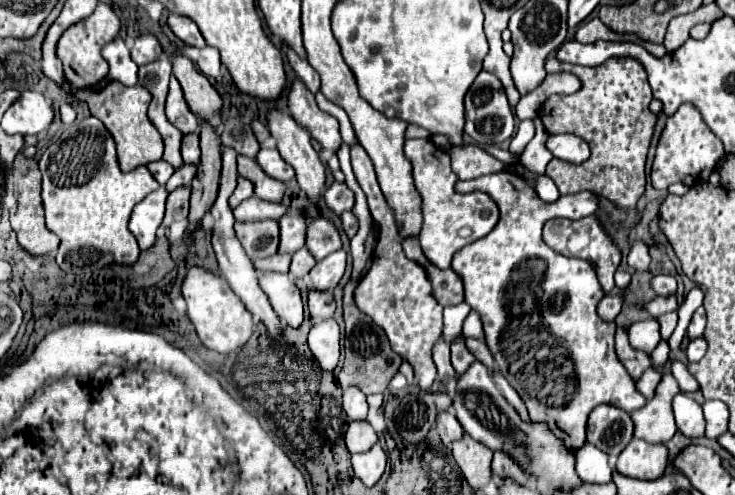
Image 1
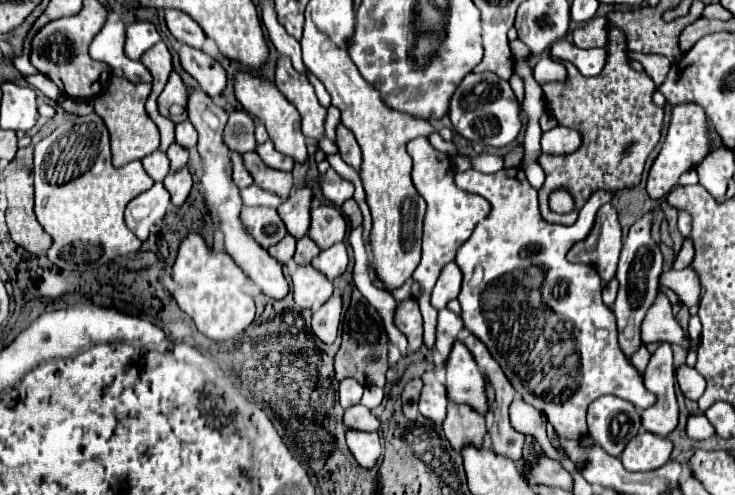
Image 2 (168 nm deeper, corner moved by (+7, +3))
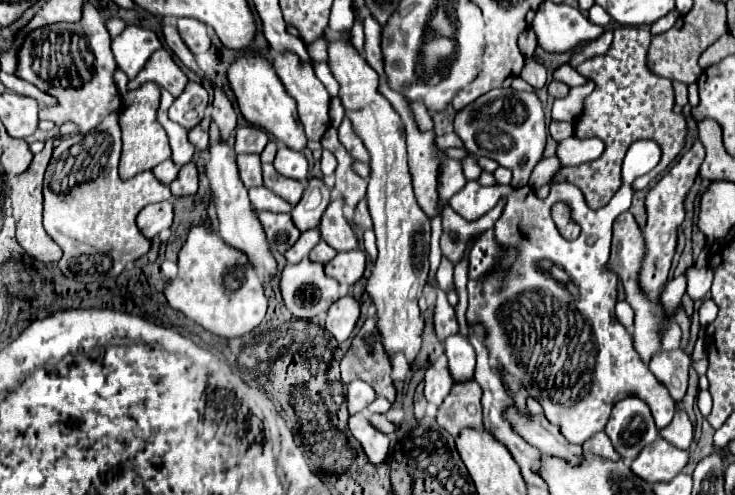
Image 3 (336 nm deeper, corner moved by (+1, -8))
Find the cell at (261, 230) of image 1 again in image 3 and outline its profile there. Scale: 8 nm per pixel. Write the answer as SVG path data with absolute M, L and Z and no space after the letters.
M259 212L259 222L267 234L269 248L275 252L287 252L299 238L299 228L293 224L291 214L273 214L273 212Z

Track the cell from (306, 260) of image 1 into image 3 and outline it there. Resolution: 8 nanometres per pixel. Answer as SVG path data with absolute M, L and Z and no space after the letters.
M321 240L321 242L319 242L319 244L317 244L313 250L311 250L309 258L313 258L315 262L323 262L323 264L327 264L327 262L329 262L329 260L331 260L335 254L337 254L337 252L335 252L335 250L333 250L329 244L325 244L325 242Z

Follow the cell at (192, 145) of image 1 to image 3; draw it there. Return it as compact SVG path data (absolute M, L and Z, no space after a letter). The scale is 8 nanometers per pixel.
M203 118L195 128L189 130L189 140L199 150L205 150L207 144L209 144L209 124L211 124L211 120L209 118Z

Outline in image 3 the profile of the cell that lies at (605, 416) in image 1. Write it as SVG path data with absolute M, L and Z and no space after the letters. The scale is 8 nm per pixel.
M627 396L615 404L605 432L625 464L633 462L635 456L659 436L649 406L637 396Z

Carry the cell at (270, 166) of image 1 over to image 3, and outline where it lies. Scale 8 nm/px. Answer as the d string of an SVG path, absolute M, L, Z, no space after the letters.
M279 146L273 166L277 168L279 174L287 178L295 178L295 180L305 180L309 174L309 164L303 152L295 152L287 146Z

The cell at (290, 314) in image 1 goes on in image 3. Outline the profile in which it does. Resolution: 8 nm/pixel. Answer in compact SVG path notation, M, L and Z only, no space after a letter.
M219 142L217 146L209 148L209 162L207 162L207 178L211 184L211 192L215 196L215 208L217 208L217 220L219 220L219 234L221 238L235 246L237 250L245 252L251 260L255 268L263 268L263 272L273 274L277 264L275 258L269 252L261 222L257 220L257 214L253 212L249 198L247 198L247 188L241 184L239 180L239 172L237 172L237 164L235 158L231 156L231 148L225 142Z

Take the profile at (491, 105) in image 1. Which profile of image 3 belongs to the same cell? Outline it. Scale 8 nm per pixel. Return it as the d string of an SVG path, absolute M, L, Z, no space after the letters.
M497 88L469 104L455 118L455 132L473 156L485 156L513 172L511 188L527 186L537 162L543 158L547 126L543 104L535 92L517 92L513 88Z

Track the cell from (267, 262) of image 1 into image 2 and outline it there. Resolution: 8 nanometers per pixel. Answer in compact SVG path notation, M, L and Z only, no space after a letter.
M287 235L285 239L281 239L277 245L269 247L267 251L269 251L271 257L275 257L281 265L285 265L285 263L293 257L293 253L295 253L295 239L293 239L291 235Z

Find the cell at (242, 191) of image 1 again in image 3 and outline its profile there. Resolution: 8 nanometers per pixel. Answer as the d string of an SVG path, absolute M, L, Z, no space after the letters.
M239 154L237 156L237 168L239 168L239 178L245 184L245 188L261 186L261 160L259 156L249 156L249 154Z

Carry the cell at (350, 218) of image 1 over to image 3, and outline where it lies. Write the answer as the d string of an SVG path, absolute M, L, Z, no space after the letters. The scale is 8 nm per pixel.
M361 200L361 204L357 204L355 208L355 214L353 214L353 222L355 224L363 224L363 226L371 226L371 216L369 216L369 210L367 210L367 202Z

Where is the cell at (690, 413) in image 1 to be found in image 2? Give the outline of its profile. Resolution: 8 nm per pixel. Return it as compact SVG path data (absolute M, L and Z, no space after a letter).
M695 413L695 415L689 415L689 417L687 417L685 431L687 431L687 437L693 439L693 441L709 439L709 437L713 437L713 433L715 433L713 427L711 427L711 423L707 421L707 417L703 417L701 413Z

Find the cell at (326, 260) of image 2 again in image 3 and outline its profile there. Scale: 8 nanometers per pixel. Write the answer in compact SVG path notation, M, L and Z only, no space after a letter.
M359 248L349 252L339 252L331 262L325 264L325 274L335 278L343 288L353 286L365 272L367 254Z

